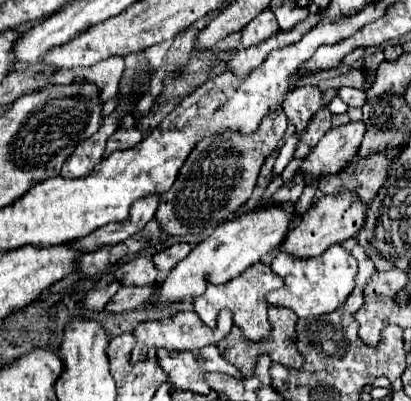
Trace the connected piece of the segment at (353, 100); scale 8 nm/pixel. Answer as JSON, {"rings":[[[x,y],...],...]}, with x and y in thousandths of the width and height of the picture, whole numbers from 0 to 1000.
{"rings":[[[827,219],[827,244],[861,269],[881,269],[891,259],[891,229],[871,219]]]}

